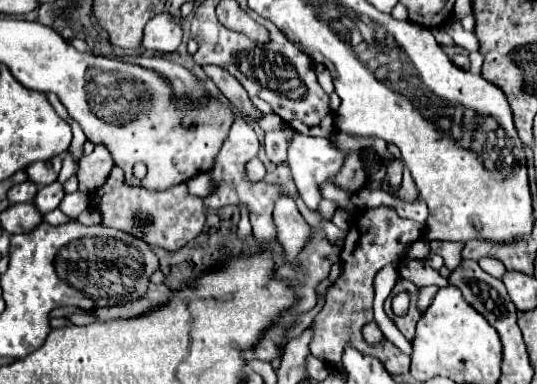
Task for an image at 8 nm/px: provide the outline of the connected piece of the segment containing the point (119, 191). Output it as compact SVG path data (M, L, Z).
M117 166L111 170L107 182L101 188L97 188L91 196L91 206L95 206L101 212L105 226L117 226L119 230L127 230L129 234L135 234L137 238L151 242L153 248L163 250L179 250L195 236L199 236L205 224L203 200L191 196L187 192L185 182L181 182L179 186L171 186L167 190L151 192L141 186L125 184L123 172Z

